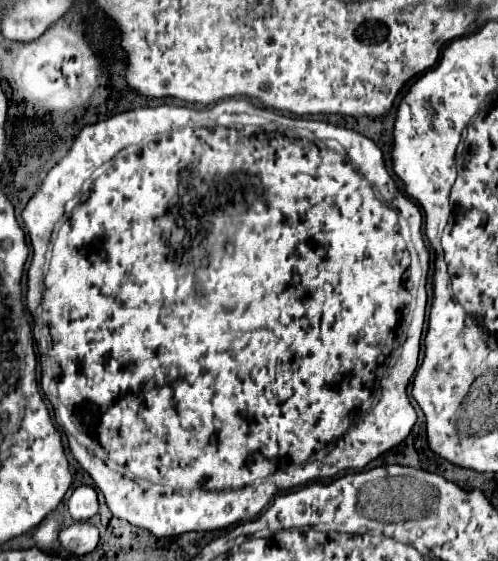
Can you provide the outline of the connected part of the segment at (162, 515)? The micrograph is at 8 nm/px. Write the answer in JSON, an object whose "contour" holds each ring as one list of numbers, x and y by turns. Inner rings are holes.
{"contour":[[231,98,231,99,226,99,226,100,223,100,223,101,220,101,220,102,218,102,218,103,216,103,216,104,214,104,214,105,211,105,211,106,206,106,206,107,204,107,204,108,199,108,199,109,198,109,198,108,195,108,195,107,180,107,180,106,172,106,172,105,168,105,168,104,163,104,163,105,160,105,160,106,158,106,158,107,153,107,153,108,152,108,152,107,142,107,142,108,135,108,135,109,132,109,132,110,128,110,128,111,126,111,126,112,122,112,122,114,116,114,116,116,110,116,110,118,108,118,108,120,102,120,102,122,98,122,98,124,92,124,92,126,84,126,84,128,82,128,82,130,80,130,80,134,78,134,78,138,76,138,76,140,74,140,74,144,72,144,72,148,70,148,70,152,68,152,68,154,66,154,66,156,64,156,64,158,62,158,62,160,60,160,60,162,58,162,58,164,56,164,56,166,54,166,54,168,52,168,52,170,50,170,50,172,48,172,48,176,46,176,46,178,44,178,44,182,42,182,42,186,40,186,40,188,38,188,38,190,36,190,36,194,34,194,34,196,32,196,32,198,30,198,30,202,28,202,28,204,26,204,26,208,24,208,24,210,22,210,22,220,24,220,24,226,26,226,26,230,28,230,28,234,30,234,30,242,32,242,32,264,30,264,30,268,28,268,28,280,26,280,26,286,28,286,28,290,26,290,26,306,28,306,28,310,30,310,30,314,32,314,32,317,33,317,33,318,34,318,34,319,33,319,33,327,32,327,32,328,33,328,33,338,34,338,34,340,35,340,35,341,36,341,36,342,35,342,35,343,36,343,36,344,38,344,38,354,40,354,40,366,42,366,42,379,41,379,41,382,40,382,40,384,41,384,41,388,42,388,42,391,43,391,43,392,44,392,44,394,45,394,45,395,46,395,46,396,47,396,47,398,48,398,48,399,49,399,49,401,50,401,50,403,51,403,51,404,52,404,52,407,53,407,53,410,54,410,54,415,55,415,55,420,56,420,56,422,57,422,57,424,58,424,58,425,59,425,59,426,60,426,60,427,61,427,61,428,62,428,62,426,63,426,63,431,65,431,65,433,67,433,67,434,70,434,70,435,72,435,72,436,68,436,68,440,70,440,70,452,72,452,72,456,74,456,74,458,76,458,76,462,78,462,78,464,80,464,80,466,82,466,82,468,84,468,84,470,86,470,86,472,88,472,88,474,90,474,90,476,92,476,92,480,94,480,94,484,96,484,96,486,98,486,98,488,100,488,100,490,102,490,102,494,104,494,104,498,106,498,106,504,108,504,108,508,110,508,110,512,112,512,112,514,114,514,114,516,116,516,116,518,120,518,120,520,126,520,126,522,130,522,130,524,132,524,132,526,138,526,138,528,144,528,144,530,148,530,148,532,152,532,152,534,154,534,154,536,160,536,160,538,162,538,162,536,180,536,180,534,184,534,184,532,192,532,192,530,218,530,218,528,226,528,226,526,230,526,230,524,236,524,236,522,240,522,240,520,252,520,252,518,256,518,256,516,258,516,258,514,260,514,260,512,262,512,262,510,264,510,264,508,266,508,266,506,268,506,268,504,270,504,270,500,272,500,272,498,274,498,274,494,278,494,278,492,282,492,282,490,290,490,290,488,296,488,296,486,304,486,304,484,312,484,312,482,320,482,320,480,326,480,326,478,334,478,334,476,338,476,338,474,340,474,340,472,344,472,344,470,362,470,362,468,364,468,364,466,366,466,366,464,368,464,368,462,372,462,372,460,374,460,374,458,378,458,378,456,380,456,380,454,384,454,384,452,386,452,386,450,390,450,390,448,394,448,394,446,398,446,398,444,400,444,400,442,402,442,402,440,404,440,404,438,406,438,406,436,408,436,408,434,410,434,410,430,412,430,412,426,414,426,414,424,416,424,416,410,414,410,414,406,412,406,412,404,410,404,410,400,408,400,408,396,406,396,406,388,408,388,408,382,410,382,410,378,412,378,412,374,414,374,414,370,416,370,416,364,418,364,418,352,420,352,420,336,422,336,422,331,423,331,423,326,424,326,424,321,425,321,425,311,426,311,426,285,427,285,427,282,428,282,428,280,427,280,427,279,428,279,428,277,429,277,429,276,428,276,428,275,429,275,429,269,430,269,430,264,429,264,429,263,430,263,430,252,428,252,428,248,426,248,426,245,425,245,425,241,424,241,424,235,423,235,423,233,422,233,422,225,423,225,423,215,422,215,422,212,421,212,421,213,420,213,420,212,421,212,421,209,420,209,420,208,418,208,418,206,416,206,416,202,412,202,412,200,410,200,410,196,406,196,406,194,404,194,404,192,402,192,402,190,400,190,400,188,398,188,398,184,396,184,396,180,394,180,394,178,392,178,392,174,390,174,390,172,388,172,388,168,386,168,386,162,384,162,384,156,382,156,382,150,380,150,380,148,378,148,378,146,376,146,376,144,374,144,374,142,372,142,372,140,370,140,370,138,367,138,367,137,366,137,366,136,363,136,363,135,362,135,362,134,359,134,359,133,358,133,358,132,355,132,355,131,354,131,354,130,350,130,350,129,347,129,347,128,344,128,344,127,342,127,342,126,336,126,336,125,333,125,333,124,330,124,330,123,328,123,328,122,323,122,323,121,318,121,318,120,307,120,307,119,303,119,303,118,293,118,293,117,291,117,291,116,290,116,290,115,287,115,287,114,283,114,283,113,280,113,280,112,277,112,277,111,275,111,275,110,273,110,273,109,269,109,269,108,260,108,260,107,257,107,257,106,255,106,255,105,253,105,253,104,252,104,252,103,251,103,251,102,250,102,250,101,249,101,249,107,247,107,247,108,242,108,242,99,236,99,236,98],[262,148,268,148,268,154,266,154,266,156,264,156,264,154,262,154,262,152,260,152,260,150,262,150],[67,220,68,220,68,234,64,234,64,236,60,236,60,234,58,234,58,238,56,238,56,242,54,242,54,248,51,248,51,242,52,242,52,241,53,241,53,240,54,240,54,238,55,238,55,237,56,237,56,234,57,234,57,232,58,232,58,230,59,230,59,228,60,228,60,226,61,226,61,224,62,224,62,222,64,222,64,221,67,221],[386,358,387,358,387,359,389,359,389,361,398,361,398,362,396,362,396,366,394,366,394,368,392,368,392,372,389,372,389,373,388,373,388,374,387,374,387,376,386,376,386,377,385,377,385,378,383,378,383,380,382,380,382,376,384,376,384,372,386,372,386,368,384,368,384,366,386,366],[378,386,380,386,380,398,379,398,379,400,378,400,378,402,376,402,376,404,374,404,374,390,376,390,376,388,378,388],[75,420,78,420,78,422,80,422,80,426,82,426,82,428,84,428,84,430,86,430,86,431,84,431,84,430,81,430,81,431,80,431,80,430,79,430,79,431,78,431,78,428,77,428,77,427,75,427,75,426,77,426,77,424,75,424,75,423,73,423,73,422,74,422,74,421,75,421],[83,435,87,435,87,436,88,436,88,438,89,438,89,439,90,439,90,441,89,441,89,442,88,442,88,443,87,443,87,442,86,442,86,444,85,444,85,443,84,443,84,441,82,441,82,442,81,442,81,441,77,441,77,439,78,439,78,438,82,438,82,437,81,437,81,436,83,436]]}

